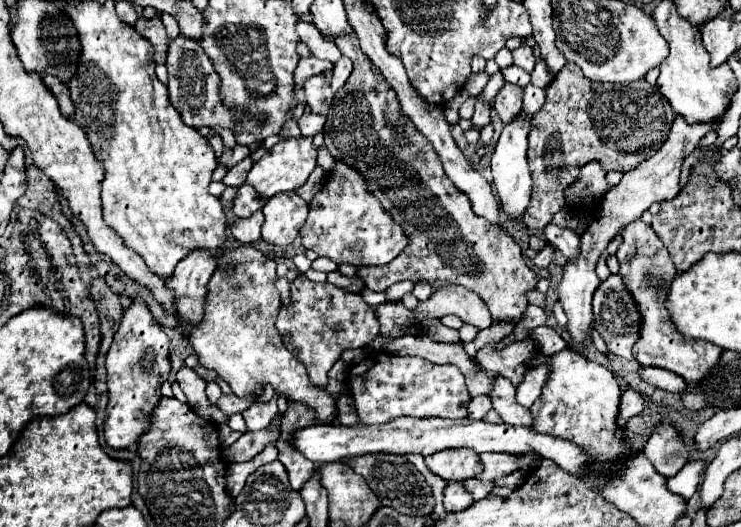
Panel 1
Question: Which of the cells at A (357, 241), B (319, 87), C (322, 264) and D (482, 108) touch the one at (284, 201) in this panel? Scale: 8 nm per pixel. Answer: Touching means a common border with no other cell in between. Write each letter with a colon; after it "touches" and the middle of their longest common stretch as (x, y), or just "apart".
A: touches (305, 220)
B: apart
C: apart
D: apart

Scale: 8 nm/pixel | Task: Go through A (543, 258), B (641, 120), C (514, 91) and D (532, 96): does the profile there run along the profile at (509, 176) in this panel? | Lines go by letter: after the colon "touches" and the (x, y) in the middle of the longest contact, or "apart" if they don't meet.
A: apart
B: touches (527, 149)
C: touches (514, 119)
D: touches (526, 116)

